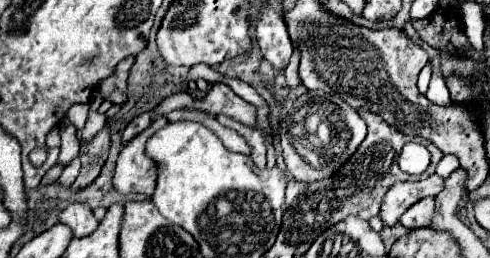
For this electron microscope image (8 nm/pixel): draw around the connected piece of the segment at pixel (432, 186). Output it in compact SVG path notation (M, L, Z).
M436 173L426 181L402 181L398 185L392 185L392 189L388 189L388 193L384 195L384 201L378 213L384 227L396 225L402 213L406 213L416 201L424 197L436 197L442 185L444 185L444 179L438 177Z

